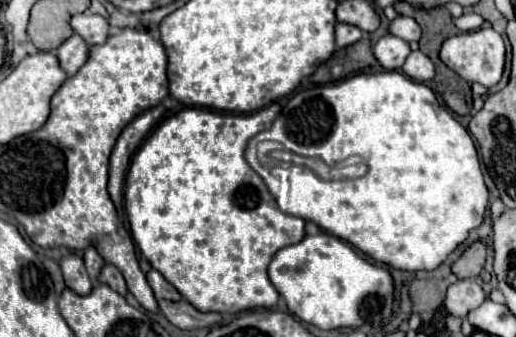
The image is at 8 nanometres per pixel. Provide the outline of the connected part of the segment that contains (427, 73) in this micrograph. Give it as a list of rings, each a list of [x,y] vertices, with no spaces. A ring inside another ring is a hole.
[[[420,50],[418,52],[412,52],[404,66],[402,66],[402,72],[406,76],[410,76],[412,80],[418,80],[418,82],[428,82],[434,78],[434,64],[430,62],[430,58],[426,54],[422,54]]]

